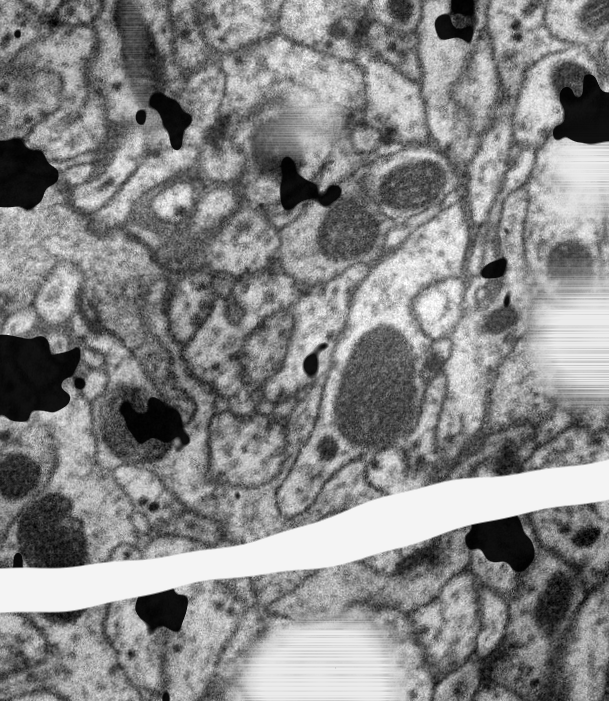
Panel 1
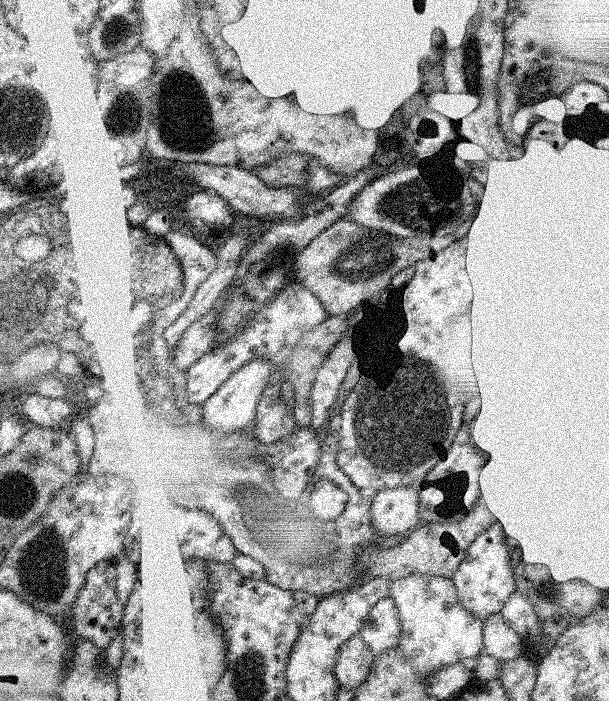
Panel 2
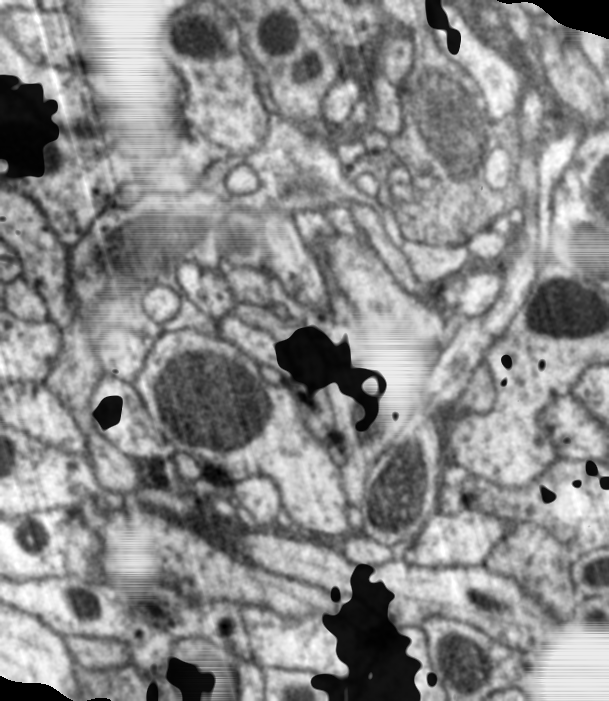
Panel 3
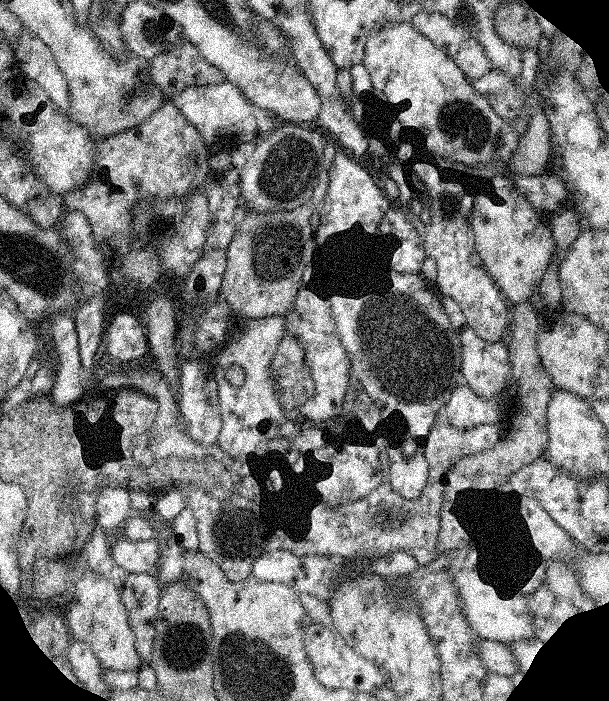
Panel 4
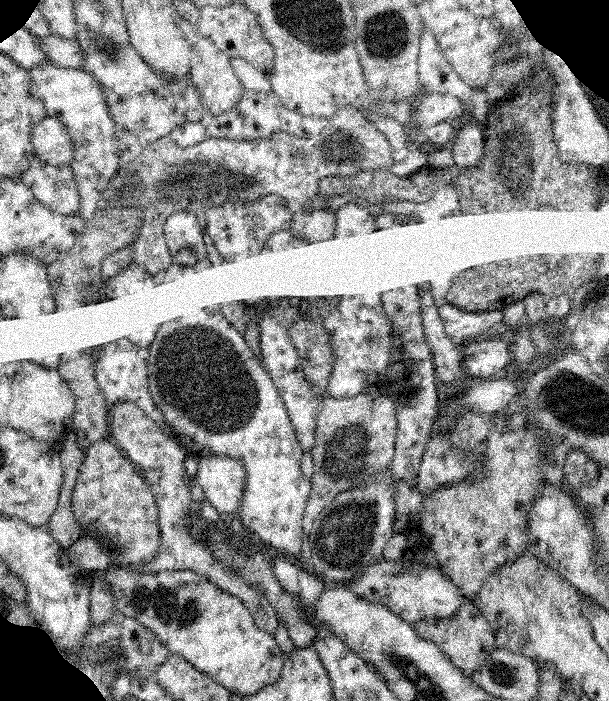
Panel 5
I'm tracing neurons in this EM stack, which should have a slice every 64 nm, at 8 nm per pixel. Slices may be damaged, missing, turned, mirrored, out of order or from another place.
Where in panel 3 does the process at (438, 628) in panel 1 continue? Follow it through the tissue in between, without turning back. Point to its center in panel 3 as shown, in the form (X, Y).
(29, 409)

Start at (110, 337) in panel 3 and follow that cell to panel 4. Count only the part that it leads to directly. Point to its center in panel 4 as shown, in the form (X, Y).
(466, 409)

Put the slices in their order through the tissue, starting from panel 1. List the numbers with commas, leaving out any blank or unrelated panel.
1, 4, 5, 2, 3

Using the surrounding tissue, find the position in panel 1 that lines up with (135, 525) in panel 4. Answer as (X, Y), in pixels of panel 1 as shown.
(59, 345)

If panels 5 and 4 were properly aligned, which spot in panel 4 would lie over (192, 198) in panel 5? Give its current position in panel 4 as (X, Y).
(397, 500)

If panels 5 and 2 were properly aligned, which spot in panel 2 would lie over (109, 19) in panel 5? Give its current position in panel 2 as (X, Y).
(226, 698)

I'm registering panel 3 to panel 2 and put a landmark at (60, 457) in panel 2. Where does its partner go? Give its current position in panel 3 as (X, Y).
(296, 91)

